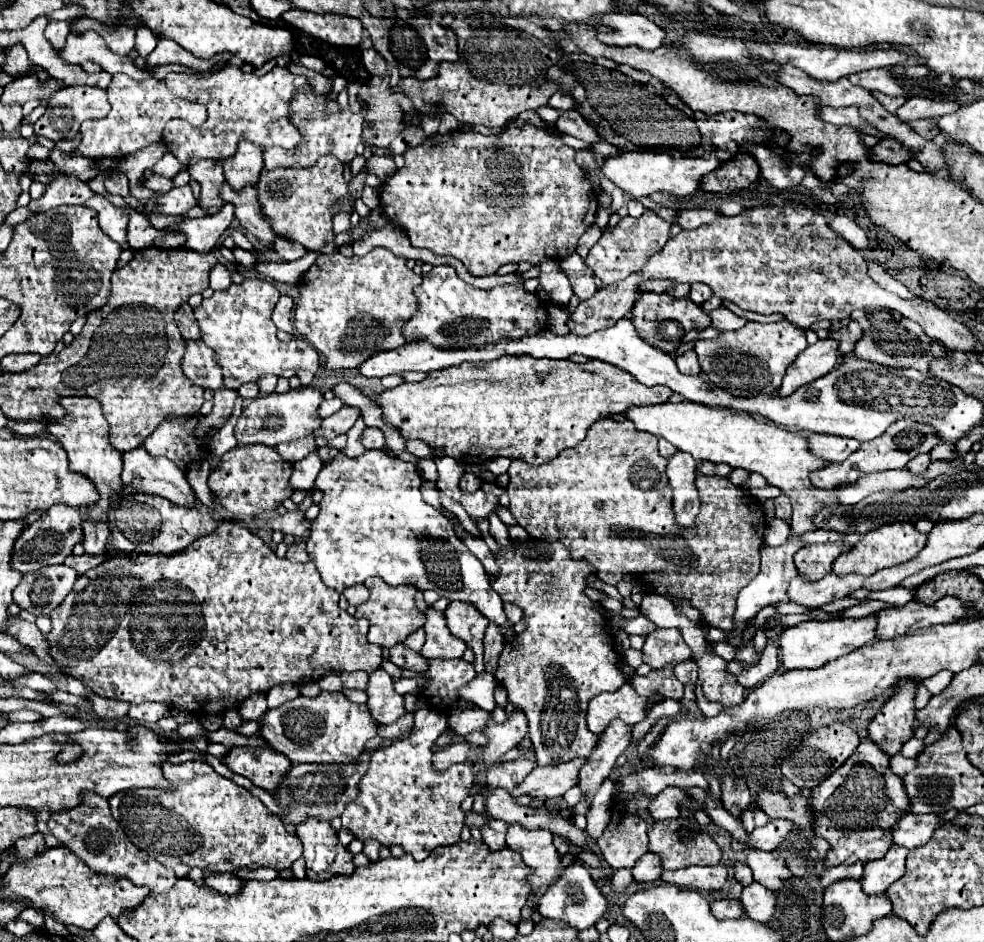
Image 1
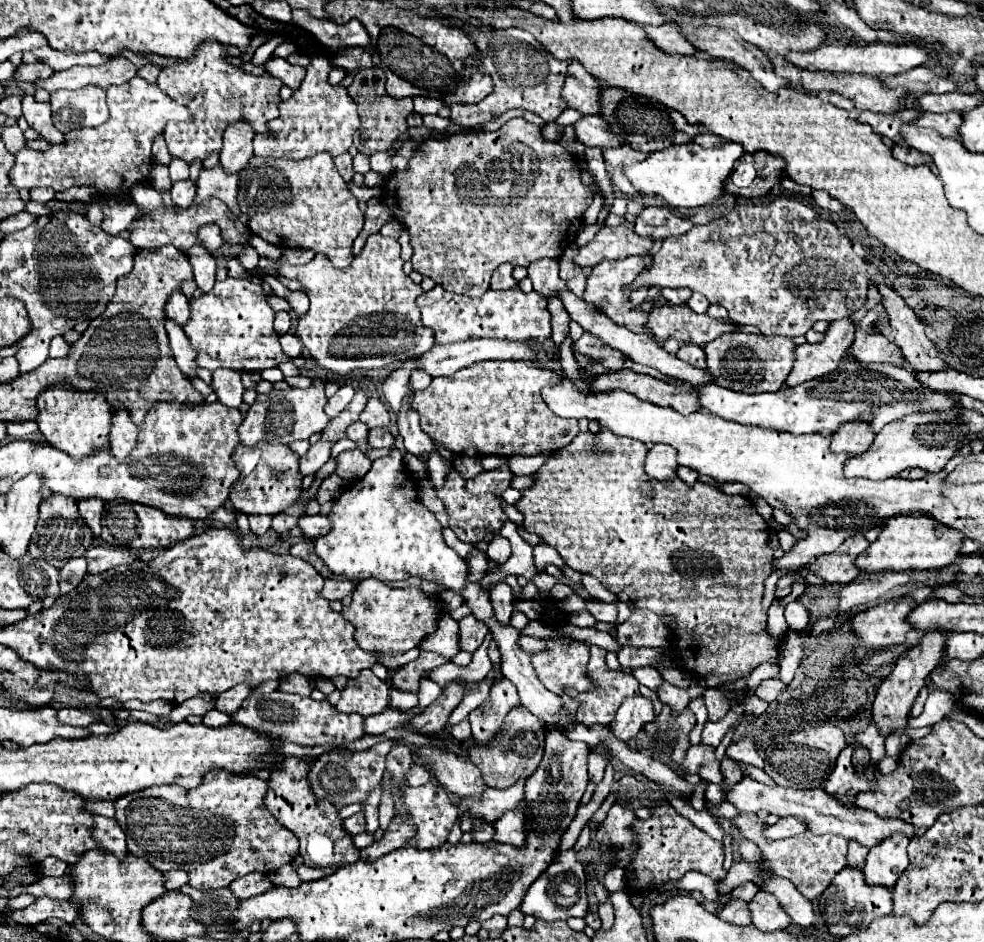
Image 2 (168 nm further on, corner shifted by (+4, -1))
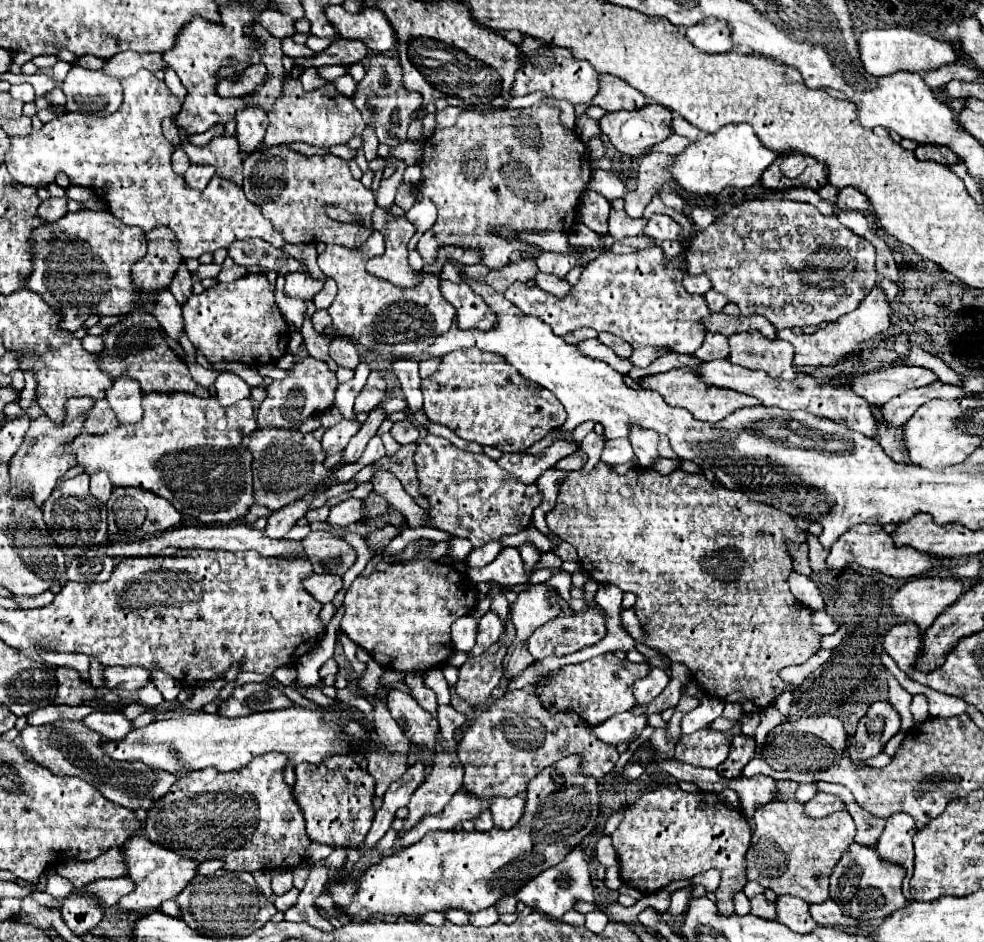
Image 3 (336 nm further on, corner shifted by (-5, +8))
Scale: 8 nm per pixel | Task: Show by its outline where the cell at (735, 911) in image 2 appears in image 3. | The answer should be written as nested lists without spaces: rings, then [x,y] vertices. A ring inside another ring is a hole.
[[[762,894],[752,898],[752,914],[758,918],[766,918],[766,920],[776,920],[776,908],[772,902],[768,902]]]

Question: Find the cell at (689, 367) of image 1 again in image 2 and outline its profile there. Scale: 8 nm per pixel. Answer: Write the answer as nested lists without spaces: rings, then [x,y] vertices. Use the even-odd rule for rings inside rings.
[[[681,345],[681,349],[677,351],[677,357],[697,369],[705,367],[705,353],[703,353],[703,347],[699,345]]]

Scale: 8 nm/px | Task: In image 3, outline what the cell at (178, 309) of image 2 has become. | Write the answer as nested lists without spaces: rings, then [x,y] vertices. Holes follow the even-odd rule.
[[[184,262],[180,264],[180,270],[176,270],[176,274],[174,274],[174,278],[172,278],[172,284],[170,284],[168,288],[170,288],[170,292],[174,294],[174,298],[176,298],[180,304],[184,304],[184,302],[188,300],[188,296],[192,294],[192,292],[190,292],[190,288],[192,288],[192,278],[190,278],[190,272],[188,272],[188,268],[186,268]]]

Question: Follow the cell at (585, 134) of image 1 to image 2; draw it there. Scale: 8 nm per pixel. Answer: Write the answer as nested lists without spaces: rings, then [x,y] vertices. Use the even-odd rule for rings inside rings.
[[[583,115],[575,125],[575,137],[585,147],[619,147],[621,139],[607,129],[607,121],[601,119],[601,115]]]

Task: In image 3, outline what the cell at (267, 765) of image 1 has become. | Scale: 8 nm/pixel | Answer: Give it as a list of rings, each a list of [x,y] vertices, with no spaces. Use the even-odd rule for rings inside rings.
[[[334,756],[322,764],[296,764],[294,796],[306,818],[310,840],[338,848],[358,848],[374,816],[374,776],[360,768],[352,756]]]

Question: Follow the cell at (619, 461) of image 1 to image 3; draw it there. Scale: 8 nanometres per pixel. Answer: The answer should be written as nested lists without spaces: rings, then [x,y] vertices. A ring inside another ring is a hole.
[[[598,462],[598,466],[586,476],[582,476],[580,472],[568,472],[568,478],[560,486],[556,508],[550,514],[546,514],[546,522],[548,522],[550,532],[554,532],[560,540],[564,540],[576,548],[582,570],[594,582],[614,584],[624,592],[636,594],[634,610],[636,610],[642,630],[646,632],[646,642],[644,642],[646,646],[664,652],[672,662],[686,664],[690,668],[692,680],[698,682],[708,696],[714,696],[714,698],[720,698],[726,702],[738,702],[744,708],[744,712],[760,712],[760,710],[768,708],[780,694],[794,692],[796,686],[784,682],[780,678],[780,670],[786,666],[804,664],[822,644],[822,636],[812,630],[812,610],[806,608],[804,604],[800,604],[792,596],[790,586],[788,586],[788,576],[794,572],[794,568],[792,568],[792,558],[788,554],[786,542],[802,544],[802,542],[806,542],[806,534],[794,524],[792,516],[788,516],[772,506],[754,502],[744,492],[728,490],[718,480],[710,482],[704,478],[704,474],[688,474],[688,472],[682,472],[681,469],[674,470],[668,476],[660,476],[650,470],[632,470],[626,476],[616,476],[610,472],[608,464]]]

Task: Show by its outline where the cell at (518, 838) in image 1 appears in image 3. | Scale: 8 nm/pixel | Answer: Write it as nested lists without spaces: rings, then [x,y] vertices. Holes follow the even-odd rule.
[[[514,796],[514,798],[490,798],[488,800],[488,810],[492,814],[492,820],[498,828],[512,828],[524,812],[524,798]]]

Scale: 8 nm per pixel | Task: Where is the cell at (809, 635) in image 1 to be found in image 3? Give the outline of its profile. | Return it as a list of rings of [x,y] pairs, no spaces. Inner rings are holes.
[[[918,578],[906,582],[892,598],[892,610],[902,620],[912,620],[926,630],[932,622],[952,606],[960,594],[964,592],[964,584],[958,578]]]

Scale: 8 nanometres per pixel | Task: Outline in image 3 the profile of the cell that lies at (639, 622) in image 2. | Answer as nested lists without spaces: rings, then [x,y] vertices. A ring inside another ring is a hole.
[[[588,578],[588,580],[584,582],[582,590],[584,590],[584,602],[586,602],[586,606],[588,606],[586,612],[576,612],[576,614],[572,614],[572,616],[560,614],[560,616],[554,618],[552,622],[546,622],[544,626],[540,626],[540,630],[536,630],[536,632],[528,638],[526,646],[528,646],[528,650],[532,652],[532,656],[534,656],[536,660],[542,660],[542,658],[546,658],[546,656],[572,654],[572,652],[578,652],[578,650],[582,650],[582,648],[586,648],[586,646],[592,646],[592,644],[596,644],[596,642],[600,642],[600,640],[604,638],[604,634],[606,634],[604,618],[602,618],[602,614],[600,614],[600,612],[596,610],[596,606],[594,606],[594,596],[596,596],[598,584]]]

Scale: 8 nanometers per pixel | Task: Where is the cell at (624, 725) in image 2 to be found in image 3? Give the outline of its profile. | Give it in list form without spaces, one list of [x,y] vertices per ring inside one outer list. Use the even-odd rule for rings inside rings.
[[[652,668],[646,678],[640,678],[634,684],[634,696],[638,704],[648,704],[652,702],[668,684],[668,674],[664,668]]]

